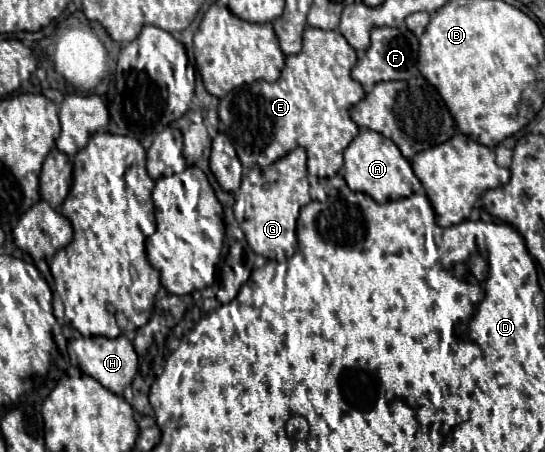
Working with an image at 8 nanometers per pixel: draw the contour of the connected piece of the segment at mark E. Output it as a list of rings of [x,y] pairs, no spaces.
[[[306,27],[302,51],[286,57],[286,67],[276,83],[254,81],[242,85],[220,99],[218,117],[226,127],[226,135],[232,139],[236,151],[246,157],[244,165],[270,165],[284,157],[296,145],[304,147],[308,153],[308,171],[316,177],[334,177],[342,167],[342,151],[358,135],[356,123],[350,119],[350,107],[358,103],[366,93],[360,83],[350,77],[356,63],[356,51],[348,45],[340,31],[324,31],[316,27]]]

